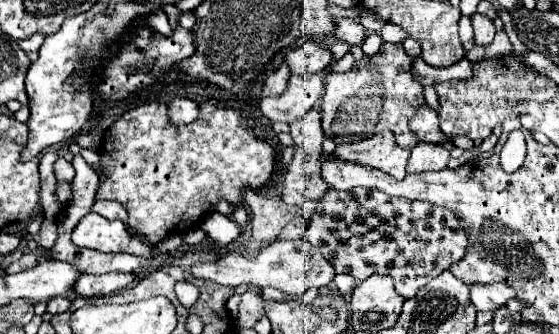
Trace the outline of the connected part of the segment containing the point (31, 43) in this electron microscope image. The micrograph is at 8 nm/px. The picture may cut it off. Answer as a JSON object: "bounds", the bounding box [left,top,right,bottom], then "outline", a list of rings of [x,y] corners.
{"bounds":[19,33,45,51],"outline":[[[35,33],[33,37],[19,41],[19,47],[21,47],[23,51],[39,51],[39,47],[43,45],[43,41],[45,41],[45,35],[41,35],[41,33]]]}

